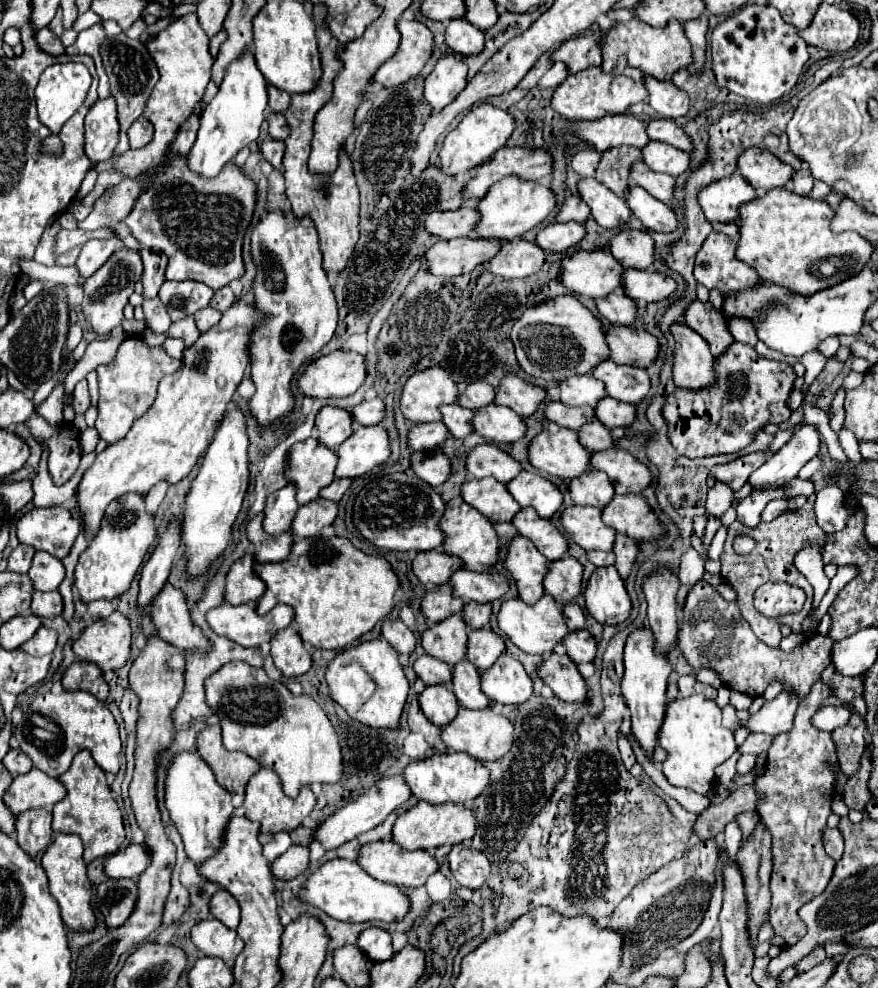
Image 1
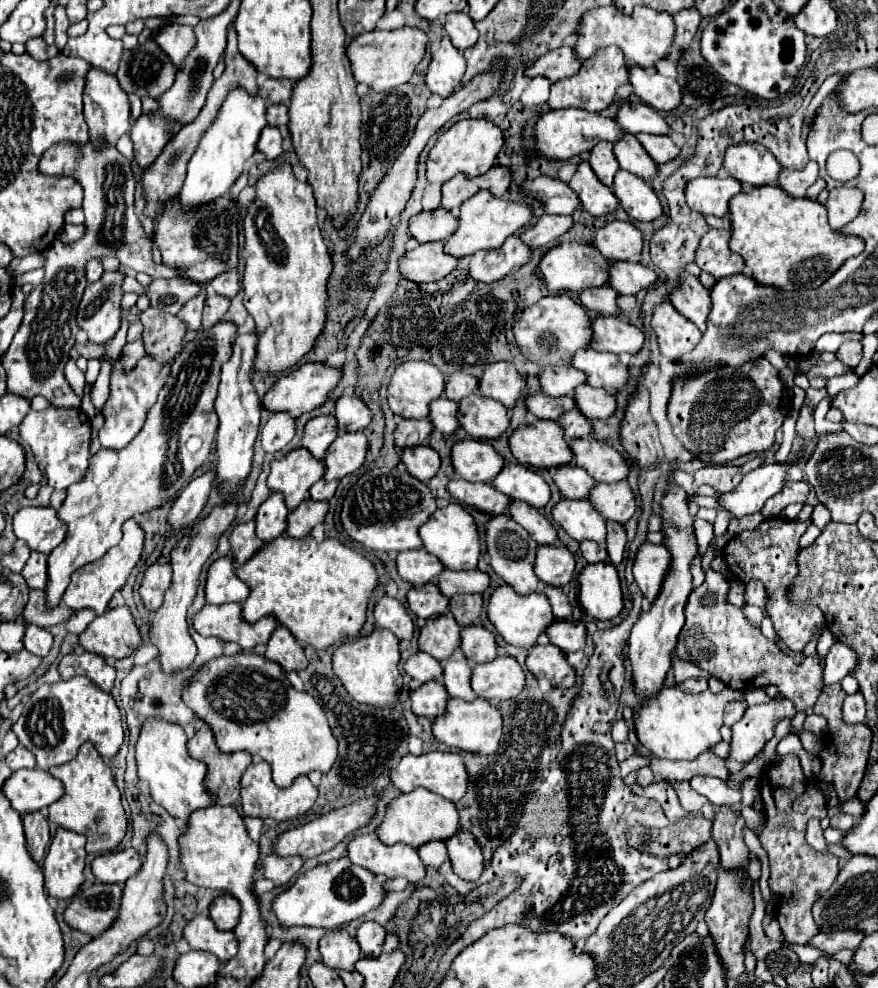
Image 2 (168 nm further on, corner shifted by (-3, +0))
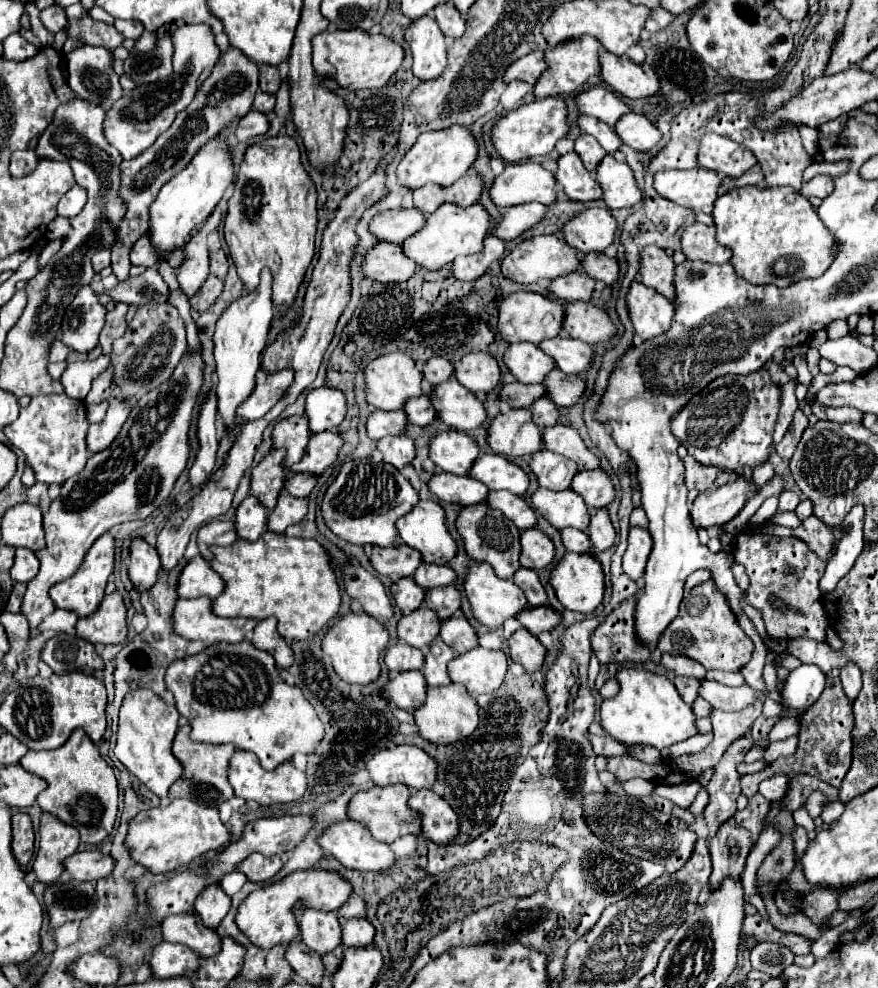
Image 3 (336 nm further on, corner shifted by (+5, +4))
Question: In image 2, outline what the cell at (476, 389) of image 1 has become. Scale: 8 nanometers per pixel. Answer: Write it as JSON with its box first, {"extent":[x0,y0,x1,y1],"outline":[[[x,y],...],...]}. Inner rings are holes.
{"extent":[445,372,478,402],"outline":[[[453,372],[447,376],[445,382],[445,396],[453,402],[459,402],[461,398],[469,396],[478,390],[478,379],[465,372]]]}

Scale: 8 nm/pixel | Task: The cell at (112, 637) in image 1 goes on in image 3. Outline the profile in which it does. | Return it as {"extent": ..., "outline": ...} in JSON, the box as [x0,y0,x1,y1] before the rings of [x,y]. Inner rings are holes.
{"extent":[77,592,127,646],"outline":[[[117,592],[105,596],[97,612],[77,620],[77,636],[91,644],[105,644],[105,646],[107,644],[123,644],[127,640],[127,610],[125,610],[123,598]]]}

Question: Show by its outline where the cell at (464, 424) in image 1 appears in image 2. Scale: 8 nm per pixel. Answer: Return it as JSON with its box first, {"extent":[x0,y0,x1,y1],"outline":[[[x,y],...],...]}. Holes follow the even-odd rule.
{"extent":[429,398,459,434],"outline":[[[437,398],[429,404],[429,420],[443,434],[453,434],[459,428],[457,422],[457,402],[449,402],[447,398]]]}

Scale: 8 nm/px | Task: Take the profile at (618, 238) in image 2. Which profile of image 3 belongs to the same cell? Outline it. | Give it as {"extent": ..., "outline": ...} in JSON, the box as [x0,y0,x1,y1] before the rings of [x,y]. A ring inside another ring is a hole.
{"extent":[563,208,617,252],"outline":[[[591,208],[577,214],[563,228],[565,242],[569,242],[579,252],[605,252],[617,232],[617,220],[607,208]]]}

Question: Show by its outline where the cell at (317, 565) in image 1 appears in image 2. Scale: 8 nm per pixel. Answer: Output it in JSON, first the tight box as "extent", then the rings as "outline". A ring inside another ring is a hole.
{"extent":[235,536,377,650],"outline":[[[281,536],[275,538],[273,542],[263,544],[263,548],[249,558],[243,566],[235,568],[237,578],[241,578],[249,586],[249,596],[241,604],[241,616],[245,622],[257,622],[263,616],[273,616],[277,618],[279,624],[291,630],[297,642],[305,642],[313,646],[315,650],[329,648],[331,644],[337,644],[347,638],[355,638],[359,630],[365,624],[365,610],[367,610],[367,600],[377,586],[377,574],[373,564],[359,552],[343,546],[339,540],[323,540],[315,542],[311,536],[305,538],[291,538],[291,536]]]}

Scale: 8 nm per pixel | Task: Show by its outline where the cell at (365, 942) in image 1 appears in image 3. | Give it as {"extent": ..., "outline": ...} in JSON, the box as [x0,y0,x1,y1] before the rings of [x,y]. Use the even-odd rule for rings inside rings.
{"extent":[343,918,375,948],"outline":[[[351,918],[343,924],[343,944],[353,948],[365,948],[373,944],[375,928],[367,918]]]}

